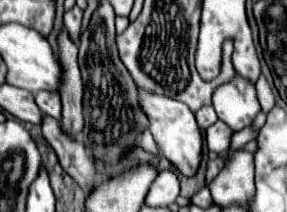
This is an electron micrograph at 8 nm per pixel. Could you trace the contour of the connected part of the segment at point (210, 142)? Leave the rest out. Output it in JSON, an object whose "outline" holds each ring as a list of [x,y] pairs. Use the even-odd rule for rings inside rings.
{"outline":[[[223,121],[213,123],[203,133],[205,133],[205,145],[209,151],[215,151],[215,153],[229,151],[229,139],[231,139],[233,131],[227,129],[227,125],[223,125]]]}

